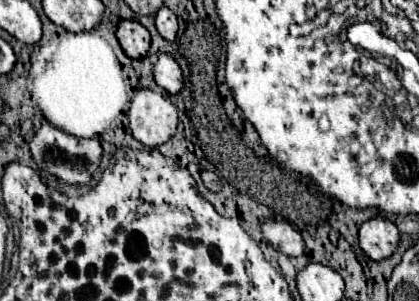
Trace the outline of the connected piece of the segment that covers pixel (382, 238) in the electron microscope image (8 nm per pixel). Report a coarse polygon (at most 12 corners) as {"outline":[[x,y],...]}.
{"outline":[[372,217],[360,227],[360,247],[376,261],[398,245],[396,225]]}

